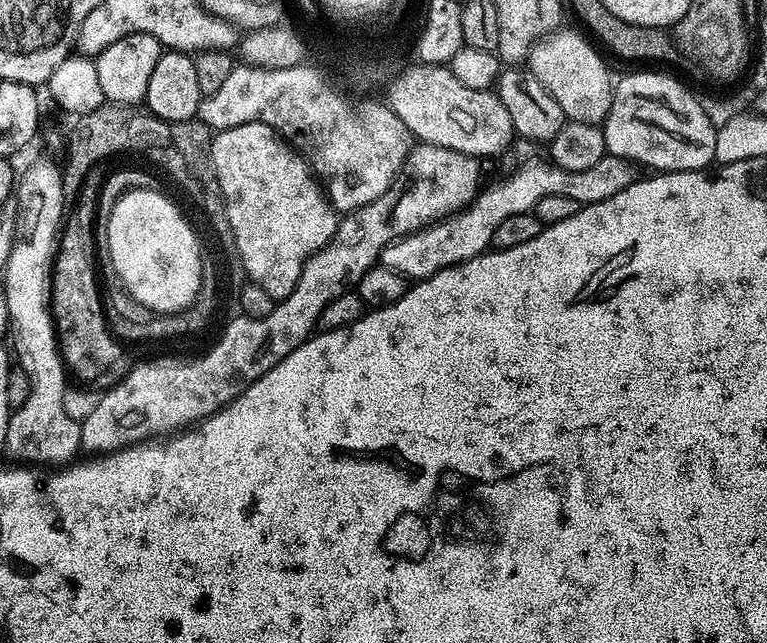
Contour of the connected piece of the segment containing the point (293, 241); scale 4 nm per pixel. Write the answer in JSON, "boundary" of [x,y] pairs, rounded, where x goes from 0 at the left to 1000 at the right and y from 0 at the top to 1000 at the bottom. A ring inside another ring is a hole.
{"boundary":[[[326,190],[282,205],[283,260],[323,417],[317,428],[364,470],[389,445],[394,414],[438,361],[441,331],[400,249],[352,196]]]}

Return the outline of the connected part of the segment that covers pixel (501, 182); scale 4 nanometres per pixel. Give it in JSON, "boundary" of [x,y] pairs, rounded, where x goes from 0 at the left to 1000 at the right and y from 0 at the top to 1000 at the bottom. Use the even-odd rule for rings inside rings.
{"boundary":[[[789,240],[774,252],[774,258],[768,258],[764,264],[733,264],[718,252],[695,252],[674,264],[669,274],[658,274],[648,278],[648,286],[632,291],[621,300],[614,317],[609,323],[601,323],[597,330],[591,330],[587,336],[580,336],[576,342],[570,342],[566,348],[558,348],[553,355],[546,355],[542,361],[536,361],[533,367],[523,367],[520,373],[512,373],[498,389],[494,409],[502,411],[505,417],[515,423],[523,423],[533,437],[554,435],[557,429],[571,426],[571,420],[585,417],[593,411],[608,407],[613,401],[626,397],[628,392],[638,390],[644,358],[649,358],[649,345],[658,339],[666,339],[669,333],[681,333],[698,325],[699,317],[707,308],[713,308],[717,302],[734,302],[737,308],[748,308],[748,314],[756,319],[778,317],[790,308],[801,308],[806,295],[816,295],[832,277],[831,257],[815,244],[795,243]]]}

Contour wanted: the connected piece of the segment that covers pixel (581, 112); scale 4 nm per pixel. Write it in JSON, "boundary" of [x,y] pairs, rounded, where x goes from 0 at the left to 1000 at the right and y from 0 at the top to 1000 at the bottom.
{"boundary":[[[735,48],[718,50],[694,73],[686,95],[687,110],[694,112],[707,134],[712,134],[717,152],[733,165],[741,187],[786,194],[798,163],[801,117],[791,96],[777,82],[778,70],[760,48]]]}

